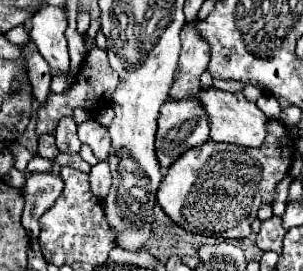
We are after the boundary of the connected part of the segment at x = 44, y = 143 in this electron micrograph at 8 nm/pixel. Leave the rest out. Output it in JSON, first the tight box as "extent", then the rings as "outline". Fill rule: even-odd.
{"extent":[39,134,59,158],"outline":[[[43,134],[43,136],[39,136],[39,156],[43,156],[43,158],[55,158],[57,154],[59,154],[59,150],[57,150],[57,146],[55,146],[55,136],[53,134]]]}

